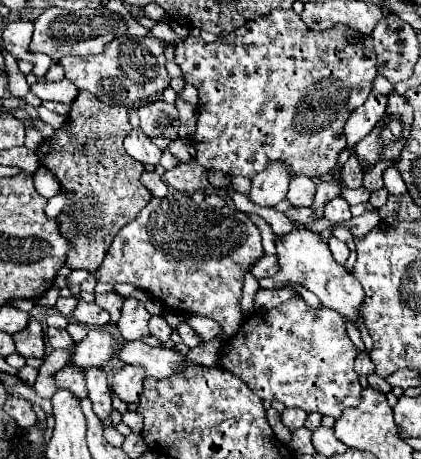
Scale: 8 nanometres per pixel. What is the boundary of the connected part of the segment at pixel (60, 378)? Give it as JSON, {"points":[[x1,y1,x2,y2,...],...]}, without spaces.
{"points":[[63,367,53,375,53,379,55,379,57,389,69,389,79,399,87,397,87,381,85,381,83,371,73,369,73,367]]}

